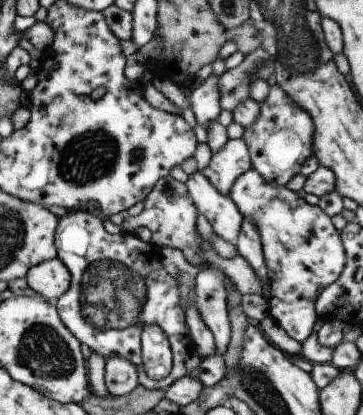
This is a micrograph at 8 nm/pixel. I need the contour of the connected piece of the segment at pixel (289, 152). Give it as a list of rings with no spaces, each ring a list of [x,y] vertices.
[[[279,85],[269,86],[269,93],[265,97],[265,101],[259,103],[259,117],[257,121],[247,127],[243,132],[243,141],[249,147],[251,154],[252,168],[267,181],[269,184],[279,185],[283,187],[287,185],[291,177],[300,173],[301,167],[309,157],[313,156],[313,135],[315,135],[315,125],[313,119],[309,117],[309,113],[305,109],[301,109]]]

